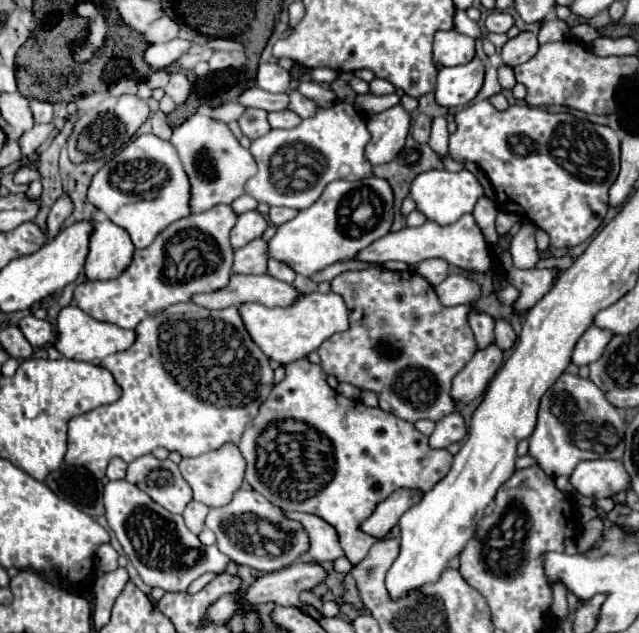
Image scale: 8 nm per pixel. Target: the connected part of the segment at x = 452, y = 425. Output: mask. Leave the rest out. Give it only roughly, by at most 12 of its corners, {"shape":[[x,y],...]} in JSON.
{"shape":[[460,413],[436,423],[430,447],[446,449],[466,437]]}

